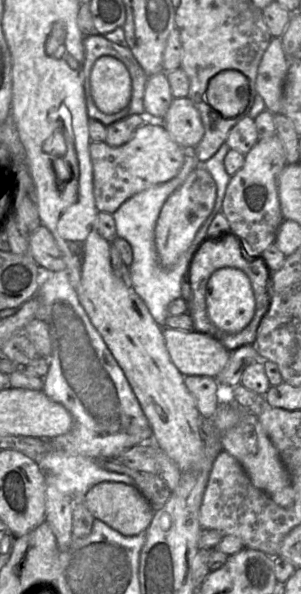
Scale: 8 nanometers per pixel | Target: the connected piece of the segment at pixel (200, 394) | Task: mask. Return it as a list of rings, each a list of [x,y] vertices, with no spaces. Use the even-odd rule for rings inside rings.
[[[192,376],[184,377],[184,384],[196,401],[196,406],[200,414],[211,419],[222,401],[221,386],[216,378],[210,376]]]

